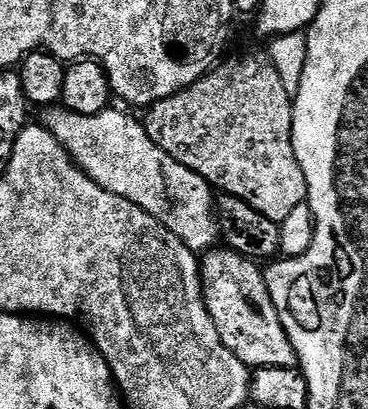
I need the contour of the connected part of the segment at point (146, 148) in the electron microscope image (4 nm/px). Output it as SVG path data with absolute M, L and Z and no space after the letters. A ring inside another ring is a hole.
M52 105L42 112L43 119L41 125L71 155L71 160L91 178L94 183L101 185L109 193L117 193L117 197L125 197L133 201L135 207L145 209L169 233L173 233L184 245L193 252L206 253L220 242L219 224L216 218L216 196L213 194L213 188L210 183L205 182L197 173L193 173L181 161L173 161L165 149L161 149L149 137L146 126L139 123L131 115L126 115L123 111L108 109L101 113L92 115L82 115L68 111L62 105Z

